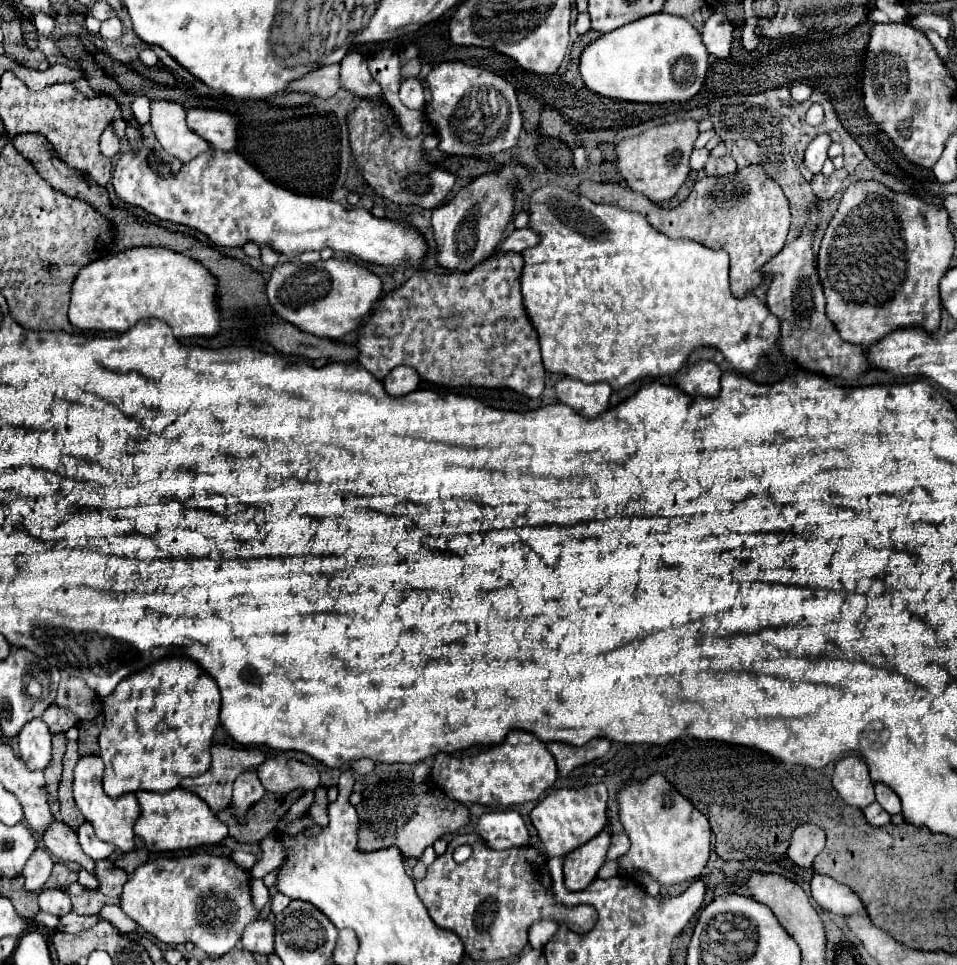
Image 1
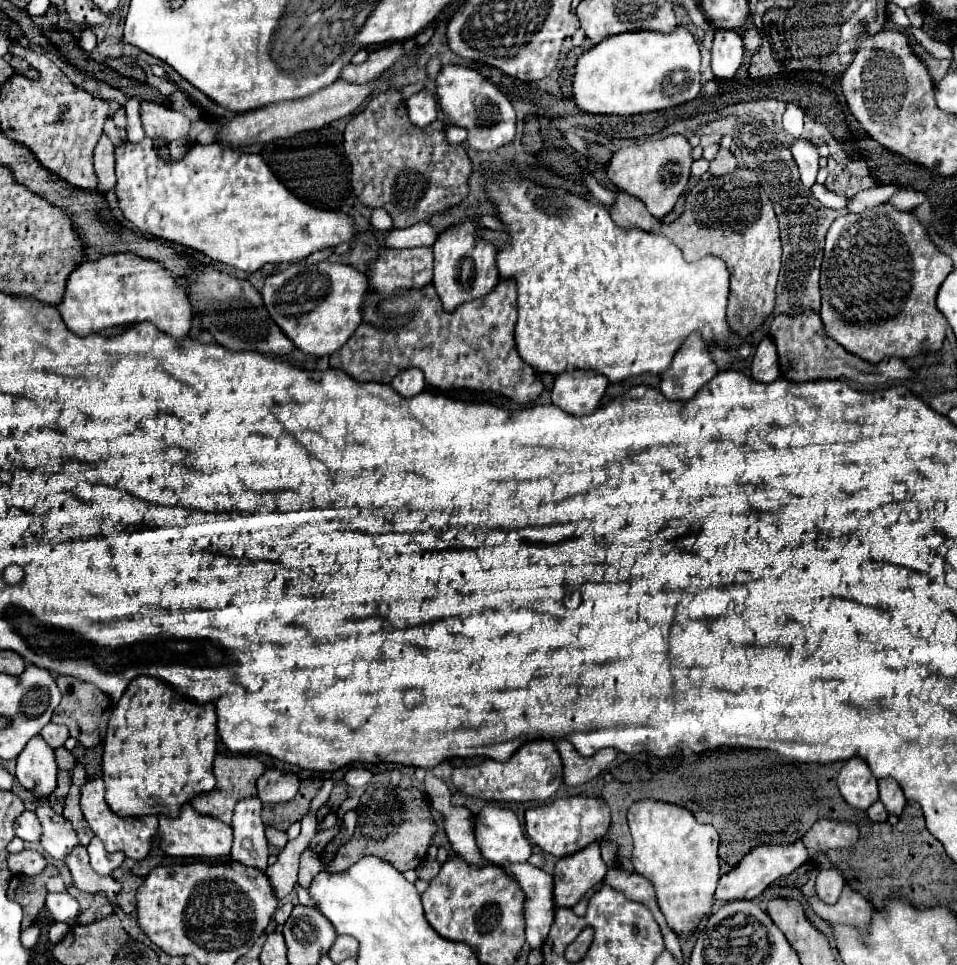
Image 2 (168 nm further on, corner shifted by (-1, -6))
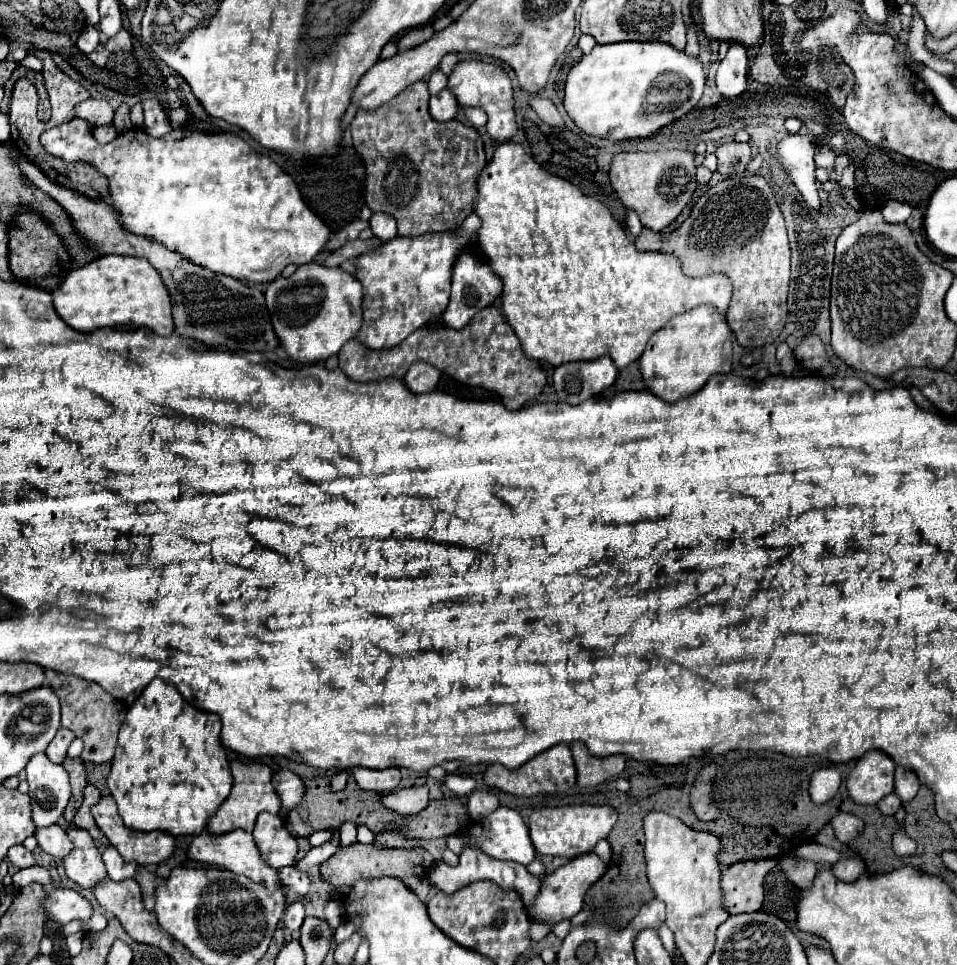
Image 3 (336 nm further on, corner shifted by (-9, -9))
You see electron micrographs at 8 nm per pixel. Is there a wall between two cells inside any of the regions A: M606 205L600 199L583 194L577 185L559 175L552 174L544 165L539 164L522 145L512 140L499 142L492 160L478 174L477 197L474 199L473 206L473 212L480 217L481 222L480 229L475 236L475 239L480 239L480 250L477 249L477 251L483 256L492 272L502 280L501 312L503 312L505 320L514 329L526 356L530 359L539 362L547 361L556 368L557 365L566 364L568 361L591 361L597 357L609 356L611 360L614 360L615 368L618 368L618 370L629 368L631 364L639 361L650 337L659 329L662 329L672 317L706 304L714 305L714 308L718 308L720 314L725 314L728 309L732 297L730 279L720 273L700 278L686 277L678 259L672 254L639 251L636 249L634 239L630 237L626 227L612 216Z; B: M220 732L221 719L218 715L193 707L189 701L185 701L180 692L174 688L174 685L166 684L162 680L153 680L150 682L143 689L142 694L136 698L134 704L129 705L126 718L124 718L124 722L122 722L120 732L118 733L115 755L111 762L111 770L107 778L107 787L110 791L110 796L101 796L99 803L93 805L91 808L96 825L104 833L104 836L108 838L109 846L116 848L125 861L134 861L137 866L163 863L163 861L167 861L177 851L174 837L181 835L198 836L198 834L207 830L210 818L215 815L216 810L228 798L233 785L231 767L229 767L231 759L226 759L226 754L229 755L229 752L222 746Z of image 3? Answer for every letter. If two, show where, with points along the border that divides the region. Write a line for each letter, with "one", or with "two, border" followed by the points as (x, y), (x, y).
A: one
B: two, border (110, 795), (121, 820), (129, 828), (144, 831), (164, 830), (174, 836)

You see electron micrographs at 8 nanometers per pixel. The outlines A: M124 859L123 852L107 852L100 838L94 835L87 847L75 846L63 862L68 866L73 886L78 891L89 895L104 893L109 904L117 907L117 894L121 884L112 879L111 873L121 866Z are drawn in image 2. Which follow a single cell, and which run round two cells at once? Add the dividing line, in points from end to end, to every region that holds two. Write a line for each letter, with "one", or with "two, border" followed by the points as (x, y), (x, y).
A: two, border (87, 847), (89, 865), (98, 873), (110, 875)

